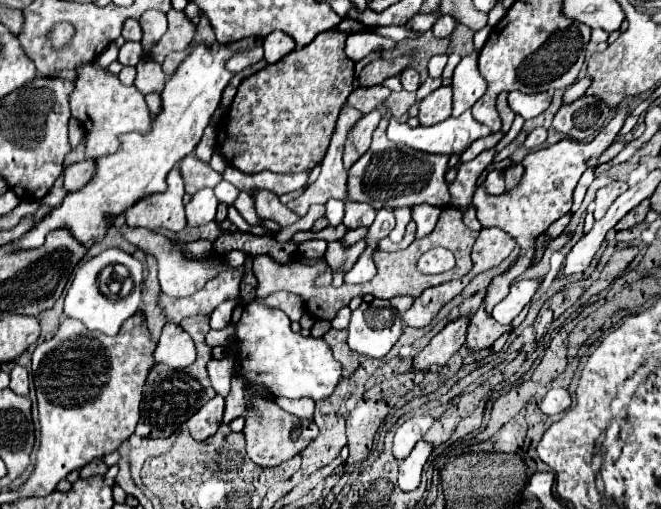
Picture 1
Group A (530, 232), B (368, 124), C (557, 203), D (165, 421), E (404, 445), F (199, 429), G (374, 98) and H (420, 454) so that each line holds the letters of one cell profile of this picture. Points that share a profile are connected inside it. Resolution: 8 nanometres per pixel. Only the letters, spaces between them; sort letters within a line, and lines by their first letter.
A C
B
D
E
F
G
H

